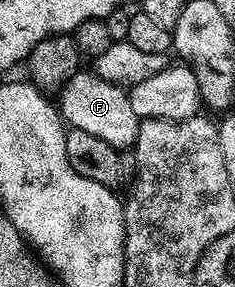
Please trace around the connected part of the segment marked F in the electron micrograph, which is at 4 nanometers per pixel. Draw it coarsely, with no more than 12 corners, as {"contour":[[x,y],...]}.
{"contour":[[77,71],[59,90],[61,118],[131,150],[141,118],[128,89]]}

